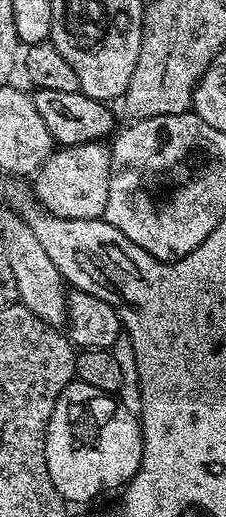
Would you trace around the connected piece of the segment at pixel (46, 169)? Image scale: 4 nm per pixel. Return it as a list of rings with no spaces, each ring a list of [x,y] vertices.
[[[105,143],[68,144],[50,153],[33,173],[37,203],[51,216],[69,220],[96,220],[106,211],[110,149]]]

